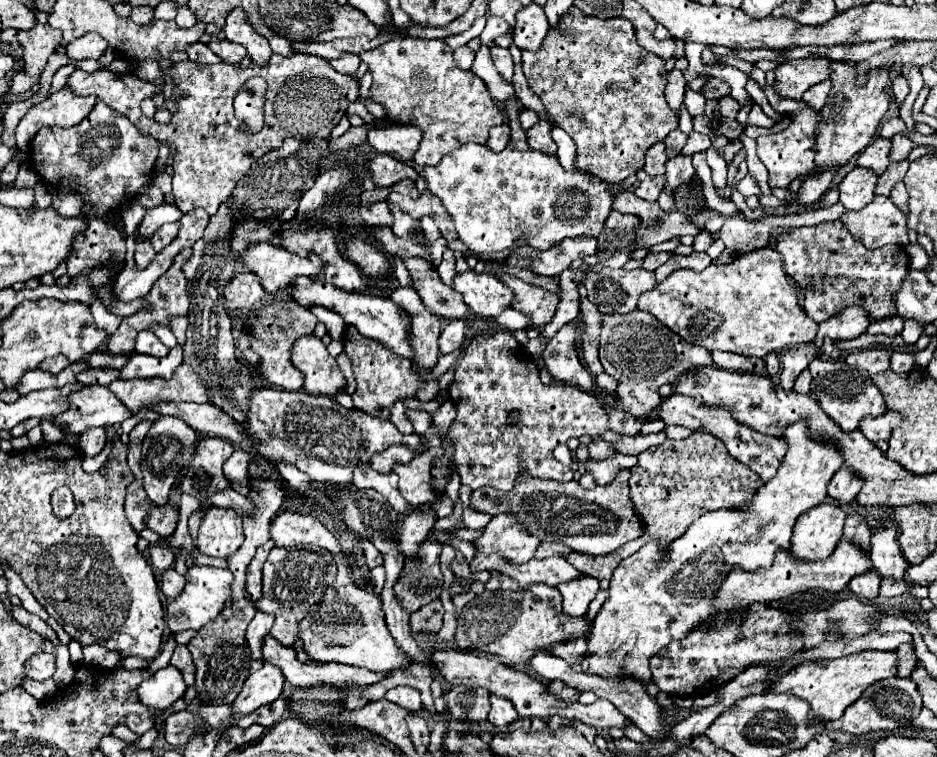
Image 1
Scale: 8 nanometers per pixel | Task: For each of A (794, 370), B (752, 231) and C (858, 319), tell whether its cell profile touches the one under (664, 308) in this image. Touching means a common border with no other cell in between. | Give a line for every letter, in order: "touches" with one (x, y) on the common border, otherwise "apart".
A: touches (795, 344)
B: touches (752, 250)
C: touches (816, 332)

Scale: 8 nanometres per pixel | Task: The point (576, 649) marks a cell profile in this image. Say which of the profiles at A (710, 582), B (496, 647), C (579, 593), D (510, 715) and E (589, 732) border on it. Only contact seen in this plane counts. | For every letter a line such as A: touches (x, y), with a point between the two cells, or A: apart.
A: touches (587, 646)
B: touches (569, 640)
C: apart
D: apart
E: apart

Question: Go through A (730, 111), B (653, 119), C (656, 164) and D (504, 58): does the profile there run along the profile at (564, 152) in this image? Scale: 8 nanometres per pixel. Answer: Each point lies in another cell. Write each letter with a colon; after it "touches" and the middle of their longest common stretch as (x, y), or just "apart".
A: apart
B: touches (573, 140)
C: apart
D: apart

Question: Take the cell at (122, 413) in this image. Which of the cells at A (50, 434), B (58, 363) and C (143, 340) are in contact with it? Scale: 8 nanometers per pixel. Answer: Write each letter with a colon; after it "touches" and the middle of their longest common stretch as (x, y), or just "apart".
A: touches (54, 424)
B: apart
C: apart

